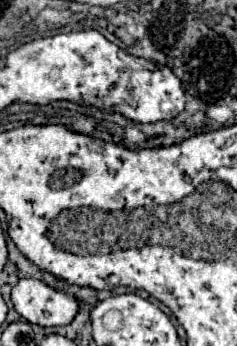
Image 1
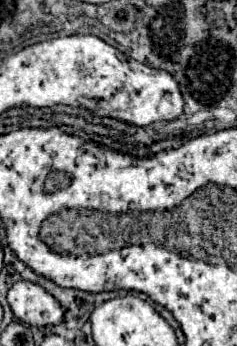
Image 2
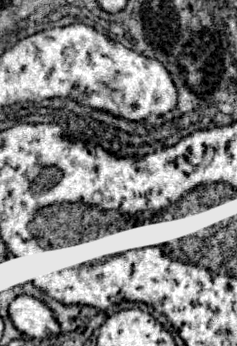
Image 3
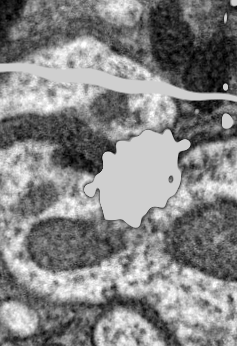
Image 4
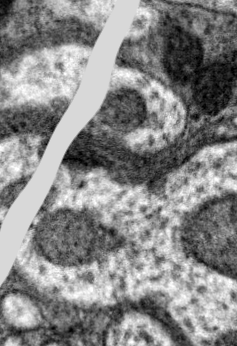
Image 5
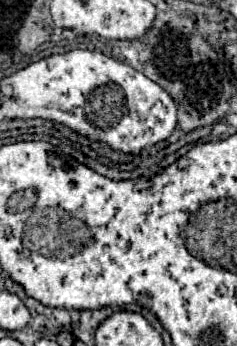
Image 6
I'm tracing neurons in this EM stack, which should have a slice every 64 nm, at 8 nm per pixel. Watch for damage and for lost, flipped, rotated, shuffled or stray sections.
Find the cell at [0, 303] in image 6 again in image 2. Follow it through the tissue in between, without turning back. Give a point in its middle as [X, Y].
[32, 304]

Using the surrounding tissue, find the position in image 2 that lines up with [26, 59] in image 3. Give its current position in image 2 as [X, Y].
[31, 70]

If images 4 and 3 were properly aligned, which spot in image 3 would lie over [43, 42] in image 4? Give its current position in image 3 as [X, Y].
[36, 33]

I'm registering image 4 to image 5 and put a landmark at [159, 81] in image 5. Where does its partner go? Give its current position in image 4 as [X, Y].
[146, 69]

